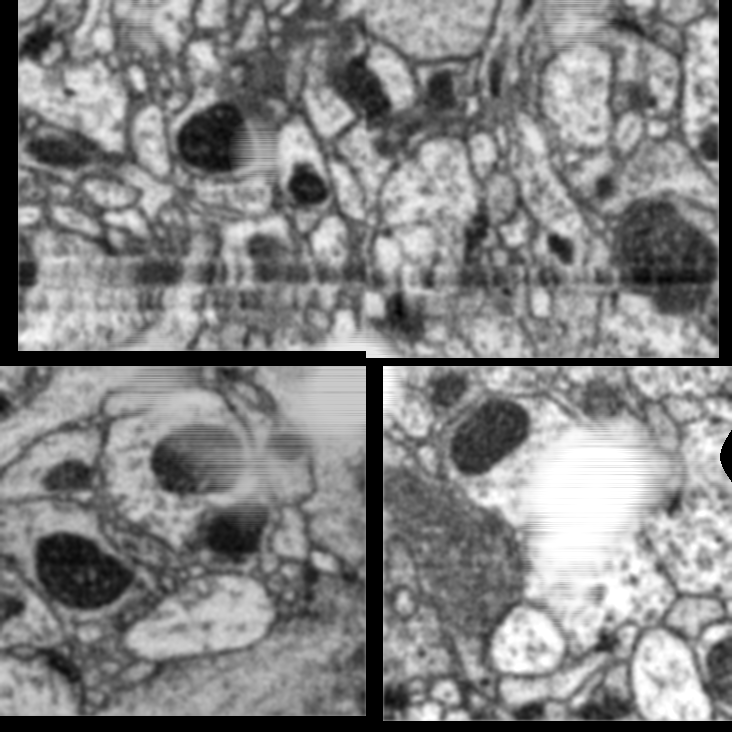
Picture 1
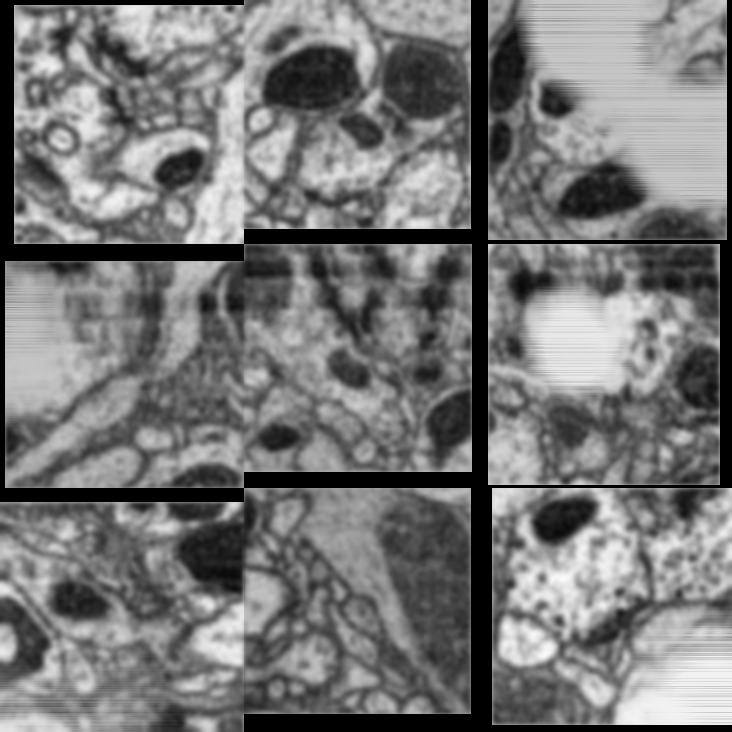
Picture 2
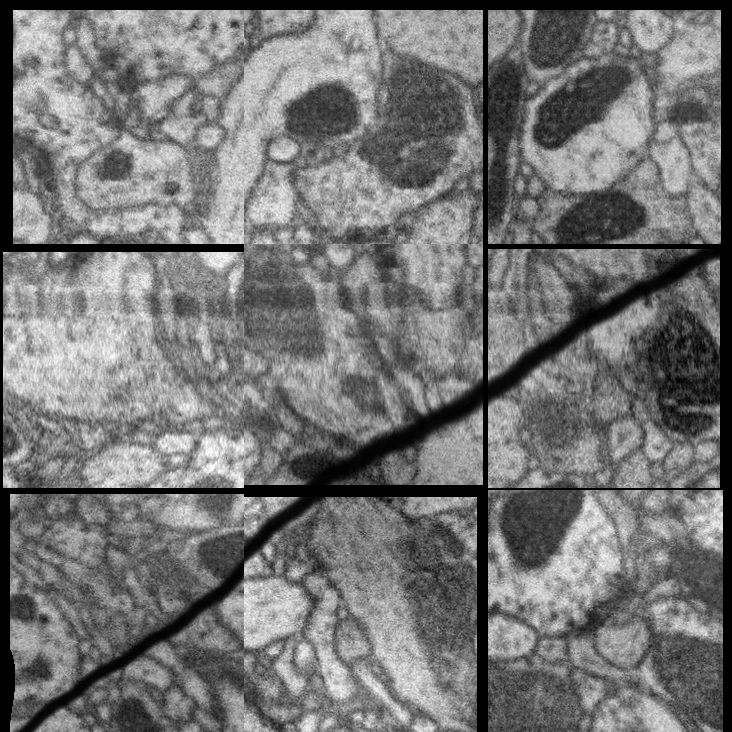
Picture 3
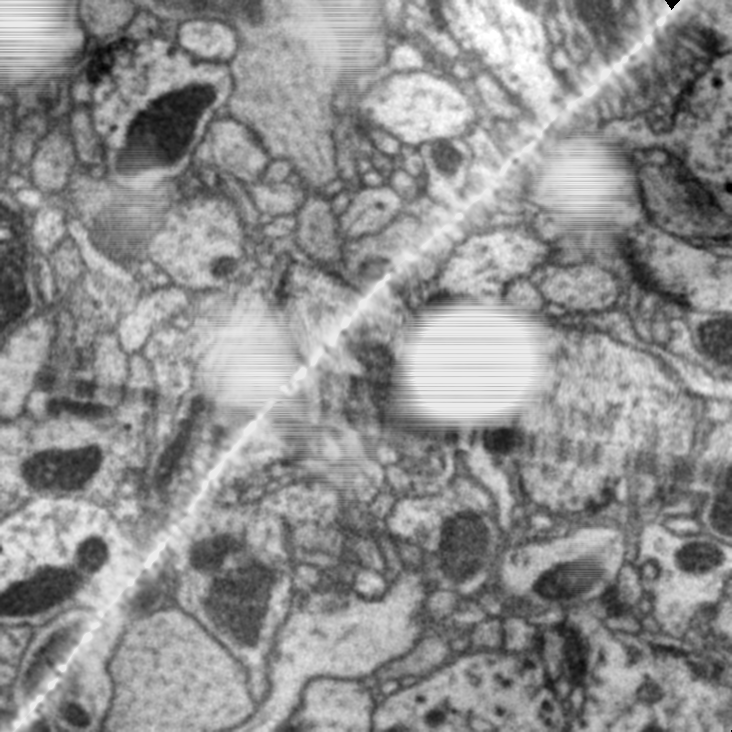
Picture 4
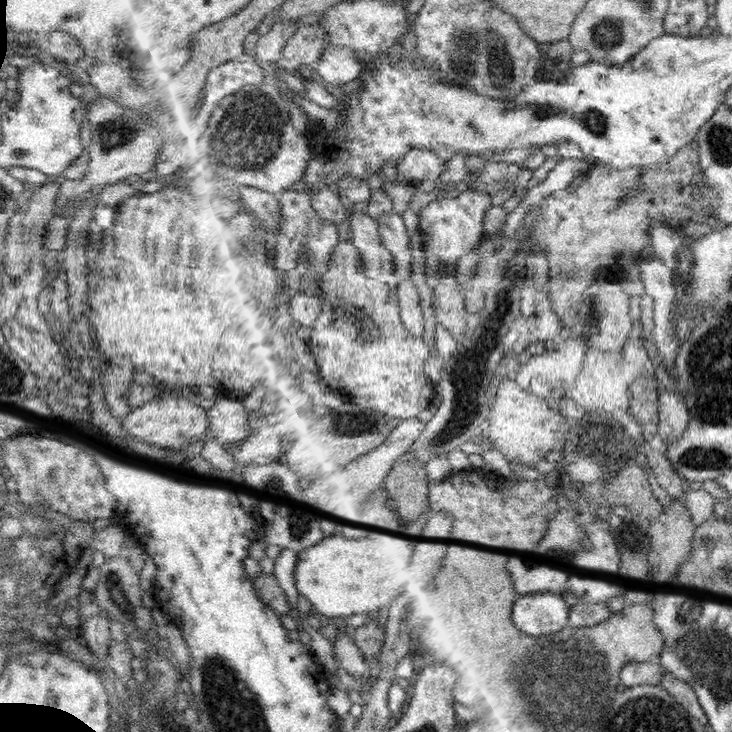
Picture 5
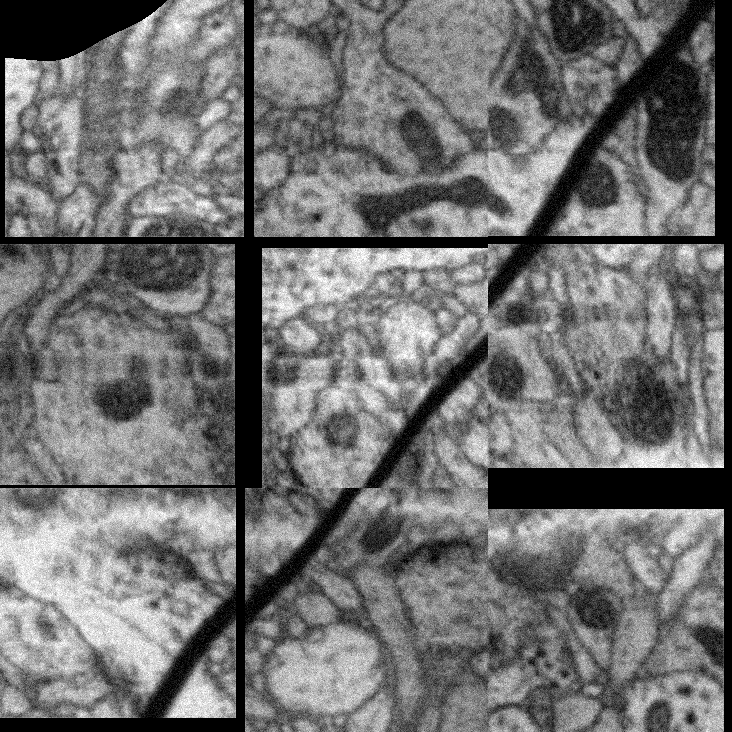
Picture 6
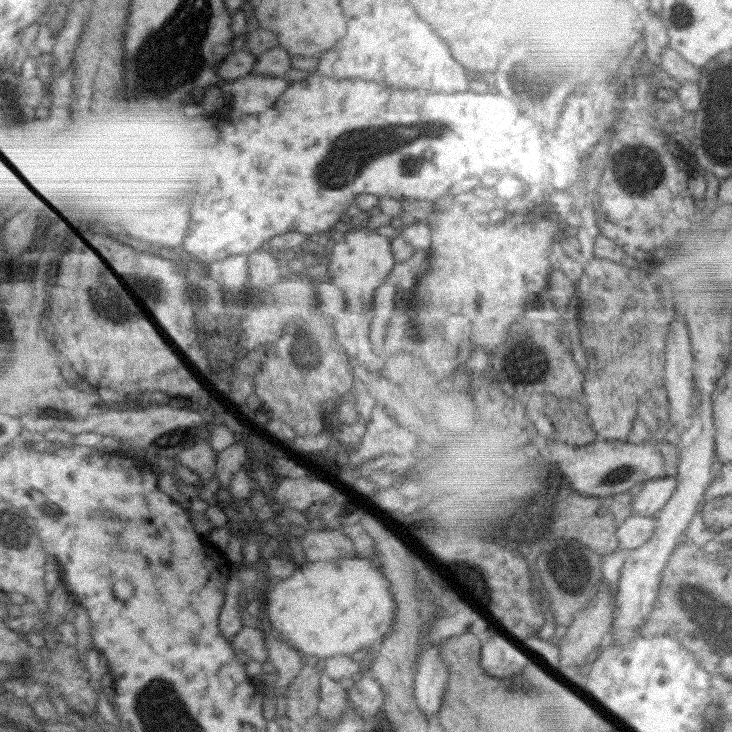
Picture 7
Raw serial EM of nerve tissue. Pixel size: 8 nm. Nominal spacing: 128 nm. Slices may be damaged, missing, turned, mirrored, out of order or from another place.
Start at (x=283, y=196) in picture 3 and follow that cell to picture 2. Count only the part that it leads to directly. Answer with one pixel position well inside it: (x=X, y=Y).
(x=269, y=155)

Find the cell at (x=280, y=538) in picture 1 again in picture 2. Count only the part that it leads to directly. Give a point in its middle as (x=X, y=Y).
(x=285, y=515)

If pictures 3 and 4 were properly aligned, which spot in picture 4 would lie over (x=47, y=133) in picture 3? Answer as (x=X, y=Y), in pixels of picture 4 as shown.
(x=615, y=627)

